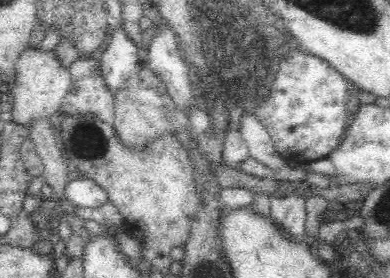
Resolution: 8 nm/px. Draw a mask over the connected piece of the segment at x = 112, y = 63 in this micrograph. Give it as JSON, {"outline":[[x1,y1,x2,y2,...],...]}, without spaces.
{"outline":[[123,24,110,31,106,49,100,55,102,78,110,92,115,94,139,68,138,46,129,37]]}

